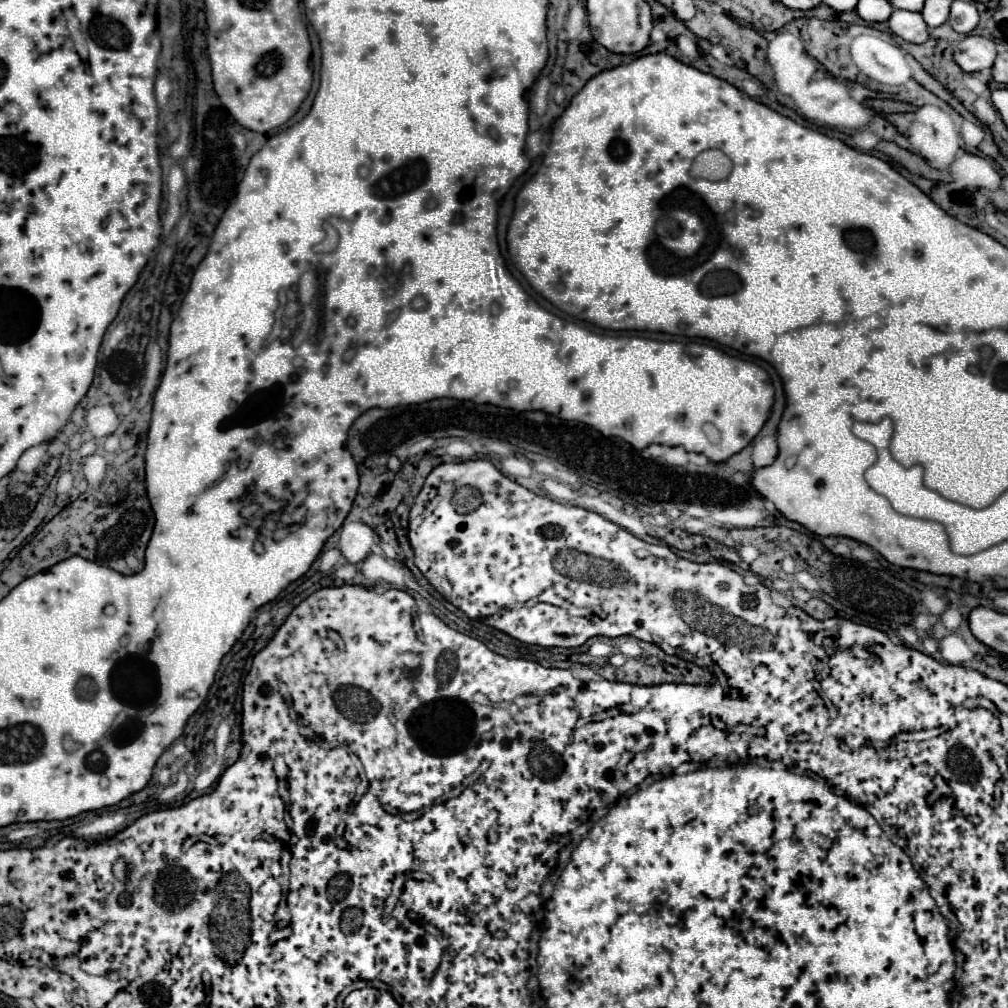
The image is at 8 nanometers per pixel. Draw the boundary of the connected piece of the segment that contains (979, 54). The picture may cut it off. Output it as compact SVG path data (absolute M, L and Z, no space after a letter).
M967 35L955 49L953 59L963 71L973 73L973 71L991 67L995 61L995 55L997 55L997 51L995 51L995 43L991 39Z

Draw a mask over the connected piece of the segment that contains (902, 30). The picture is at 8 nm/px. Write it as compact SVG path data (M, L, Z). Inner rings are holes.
M895 9L889 17L889 29L909 43L925 43L929 39L929 31L923 23L923 17L913 11Z

